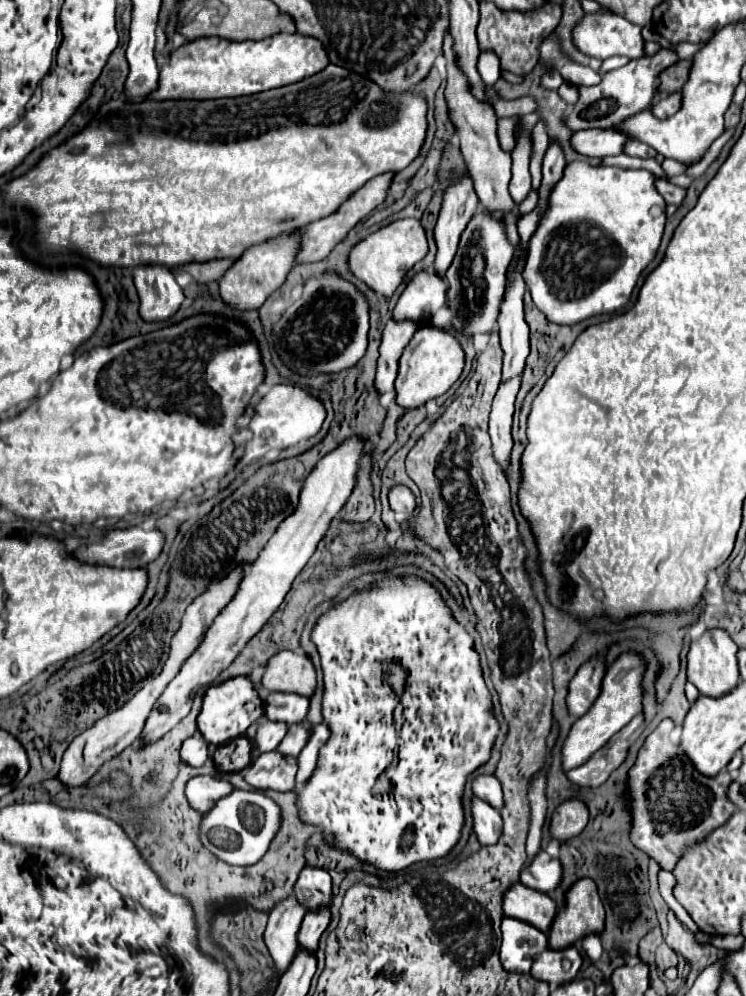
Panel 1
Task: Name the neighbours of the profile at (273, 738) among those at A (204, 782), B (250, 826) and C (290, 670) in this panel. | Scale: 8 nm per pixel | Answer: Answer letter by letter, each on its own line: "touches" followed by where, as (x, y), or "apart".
A: apart
B: apart
C: apart

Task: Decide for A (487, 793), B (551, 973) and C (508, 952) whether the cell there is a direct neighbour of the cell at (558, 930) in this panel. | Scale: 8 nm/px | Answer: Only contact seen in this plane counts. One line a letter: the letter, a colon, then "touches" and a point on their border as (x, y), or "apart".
A: apart
B: touches (560, 948)
C: touches (547, 939)

